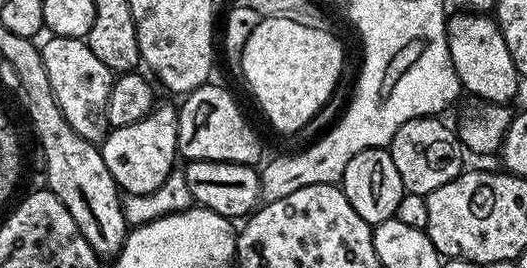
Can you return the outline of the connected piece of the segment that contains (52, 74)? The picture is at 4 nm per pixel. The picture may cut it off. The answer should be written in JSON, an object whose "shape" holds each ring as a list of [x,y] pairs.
{"shape":[[[48,37],[47,43],[42,43],[43,63],[45,72],[49,75],[49,88],[53,88],[53,96],[69,124],[85,140],[99,144],[107,137],[107,105],[113,75],[97,56],[88,48],[81,38]]]}

